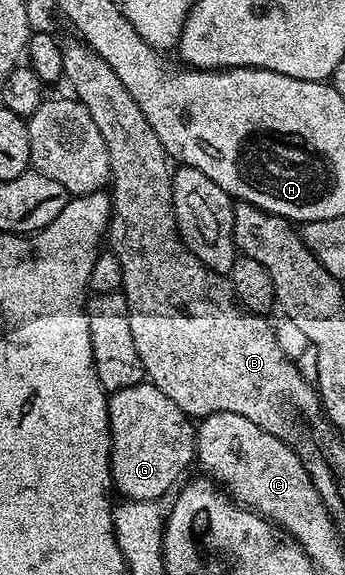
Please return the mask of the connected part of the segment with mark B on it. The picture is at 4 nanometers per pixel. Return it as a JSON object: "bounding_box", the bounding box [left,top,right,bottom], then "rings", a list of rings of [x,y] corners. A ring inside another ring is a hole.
{"bounding_box":[63,41,321,437],"rings":[[[83,41],[75,42],[63,44],[63,82],[72,86],[71,94],[79,99],[80,104],[90,113],[90,117],[94,117],[94,125],[98,125],[98,133],[102,133],[102,141],[106,141],[106,153],[110,153],[112,217],[108,221],[106,243],[118,257],[118,265],[122,265],[122,290],[128,306],[130,334],[134,337],[134,349],[138,349],[138,357],[144,366],[145,376],[155,387],[162,389],[162,393],[166,393],[166,397],[170,397],[170,401],[174,401],[174,405],[178,405],[178,409],[182,409],[184,414],[189,417],[203,417],[214,413],[238,413],[238,417],[246,417],[248,420],[254,421],[254,425],[258,425],[258,429],[281,437],[288,437],[288,434],[295,429],[299,419],[316,419],[319,415],[321,418],[320,396],[313,380],[309,376],[307,379],[292,364],[292,359],[284,352],[284,347],[280,344],[275,329],[267,323],[269,320],[263,315],[256,315],[252,311],[244,310],[236,301],[236,295],[232,291],[231,278],[222,276],[217,271],[212,271],[206,265],[202,265],[202,261],[198,261],[198,257],[194,257],[194,253],[190,253],[190,249],[180,239],[180,231],[176,227],[176,214],[172,204],[173,168],[170,166],[170,160],[164,151],[162,141],[158,141],[158,133],[154,133],[154,129],[150,129],[150,121],[146,121],[142,109],[138,109],[138,101],[134,101],[134,97],[130,97],[126,85],[122,85],[122,80],[119,79],[118,73],[114,73],[114,69],[110,69],[110,65],[106,65],[106,61],[97,51],[93,51]]]}

